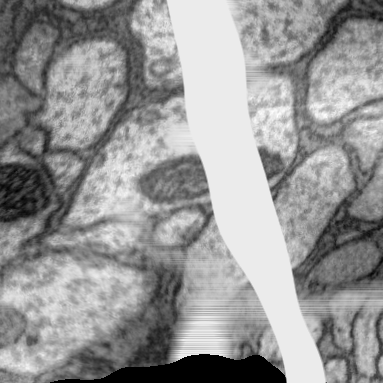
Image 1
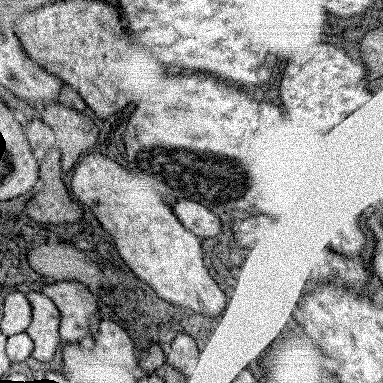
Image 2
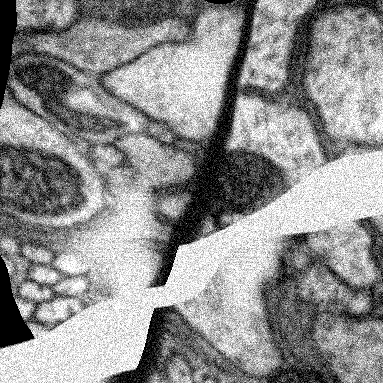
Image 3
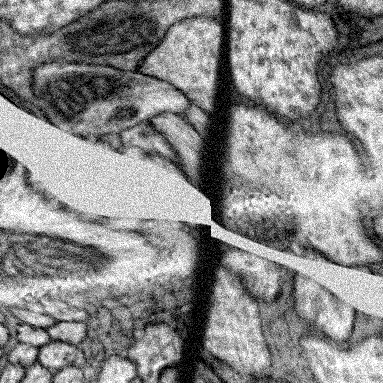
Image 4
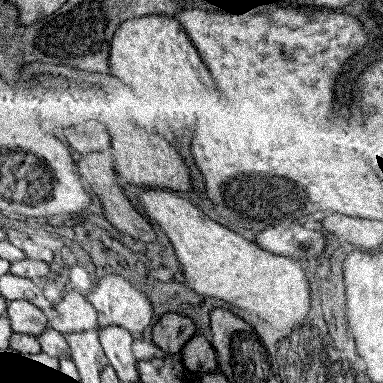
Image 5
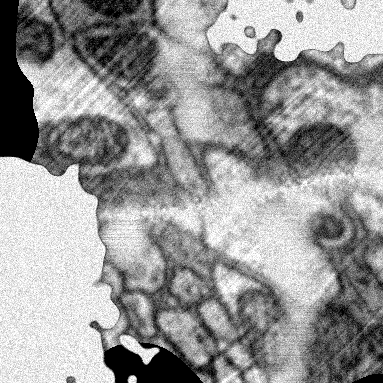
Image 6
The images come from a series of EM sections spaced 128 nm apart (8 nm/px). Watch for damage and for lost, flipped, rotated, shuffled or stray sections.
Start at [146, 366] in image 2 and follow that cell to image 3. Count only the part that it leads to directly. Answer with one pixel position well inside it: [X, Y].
[179, 374]

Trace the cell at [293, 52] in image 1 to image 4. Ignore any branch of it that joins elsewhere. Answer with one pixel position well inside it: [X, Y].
[274, 49]

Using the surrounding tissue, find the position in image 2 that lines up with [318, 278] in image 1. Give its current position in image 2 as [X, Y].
[85, 283]

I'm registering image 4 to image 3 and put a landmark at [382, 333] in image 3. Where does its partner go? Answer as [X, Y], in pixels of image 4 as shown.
[348, 361]

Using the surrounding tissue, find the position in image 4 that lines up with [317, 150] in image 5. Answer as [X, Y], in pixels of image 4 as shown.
[356, 166]

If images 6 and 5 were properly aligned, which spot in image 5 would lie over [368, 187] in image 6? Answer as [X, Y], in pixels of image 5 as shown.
[363, 210]

